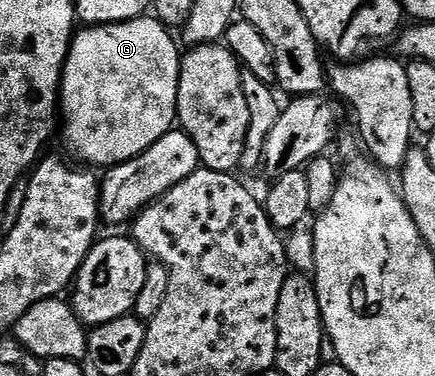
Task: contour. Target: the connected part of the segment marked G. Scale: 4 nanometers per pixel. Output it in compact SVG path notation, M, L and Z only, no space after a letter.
M153 17L129 19L123 23L90 25L70 40L70 52L62 68L60 88L60 123L66 147L77 162L91 168L109 169L118 163L140 157L144 149L156 145L160 137L175 130L178 117L178 82L180 81L179 44L171 32Z

